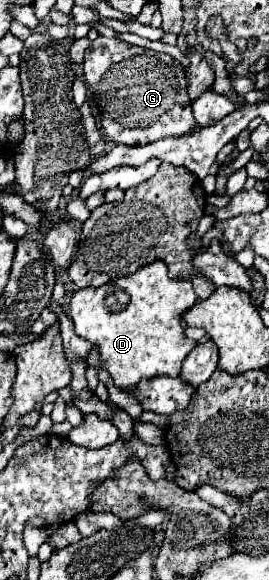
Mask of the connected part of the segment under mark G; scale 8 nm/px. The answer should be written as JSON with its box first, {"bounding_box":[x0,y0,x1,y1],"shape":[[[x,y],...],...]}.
{"bounding_box":[84,37,200,145],"shape":[[[96,37],[84,55],[84,81],[100,115],[100,127],[112,143],[146,145],[168,137],[186,137],[200,127],[190,117],[186,71],[168,53],[134,47],[120,39]]]}

